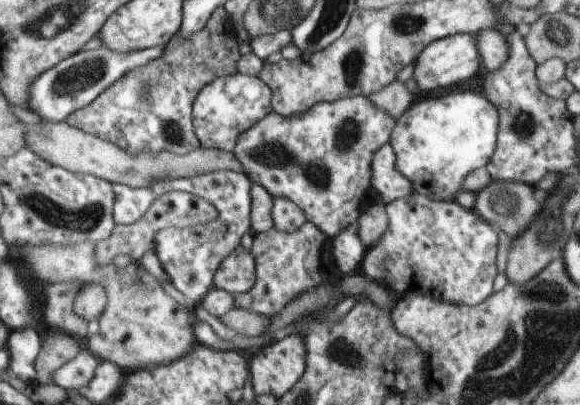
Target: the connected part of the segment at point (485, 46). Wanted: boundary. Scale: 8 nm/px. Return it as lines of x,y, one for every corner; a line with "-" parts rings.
483,28
473,33
477,37
478,55
485,72
495,70
506,58
508,43
495,29

